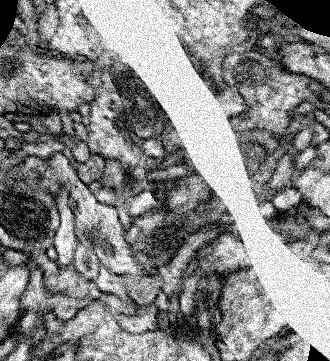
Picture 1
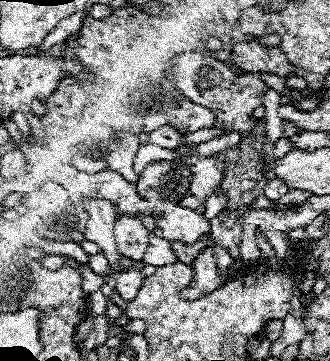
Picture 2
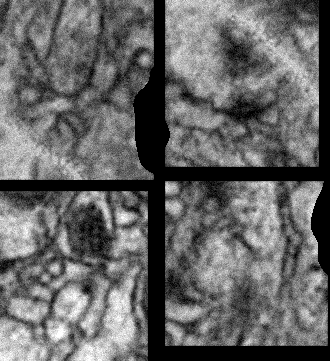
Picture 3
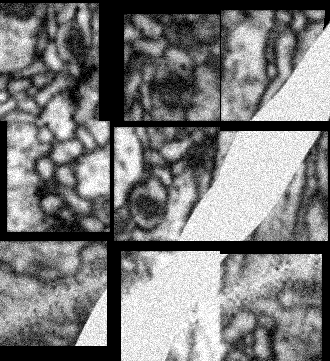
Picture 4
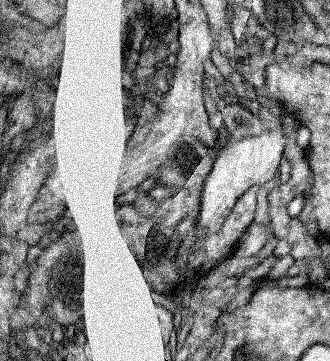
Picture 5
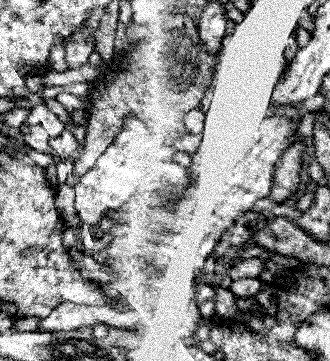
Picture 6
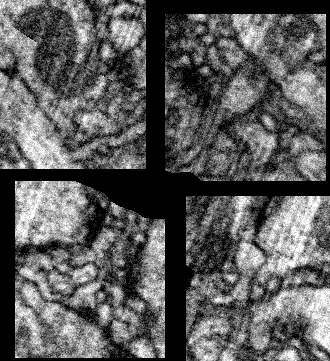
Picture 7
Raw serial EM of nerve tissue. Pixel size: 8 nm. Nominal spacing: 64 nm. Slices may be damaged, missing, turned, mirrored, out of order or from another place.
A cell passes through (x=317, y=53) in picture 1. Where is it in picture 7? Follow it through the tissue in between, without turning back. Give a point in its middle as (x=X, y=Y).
(x=262, y=145)

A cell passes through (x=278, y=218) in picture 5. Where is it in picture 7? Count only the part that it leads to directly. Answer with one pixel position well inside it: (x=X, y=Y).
(x=86, y=274)

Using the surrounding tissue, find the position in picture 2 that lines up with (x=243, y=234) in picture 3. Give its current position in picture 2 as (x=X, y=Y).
(x=40, y=93)

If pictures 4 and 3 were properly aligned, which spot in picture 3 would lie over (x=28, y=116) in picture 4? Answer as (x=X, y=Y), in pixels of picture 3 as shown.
(x=42, y=304)

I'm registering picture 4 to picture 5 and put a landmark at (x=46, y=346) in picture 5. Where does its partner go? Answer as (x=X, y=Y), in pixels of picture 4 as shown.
(x=197, y=19)

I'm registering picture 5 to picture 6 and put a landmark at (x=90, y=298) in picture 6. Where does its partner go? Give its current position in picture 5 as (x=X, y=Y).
(x=277, y=74)

